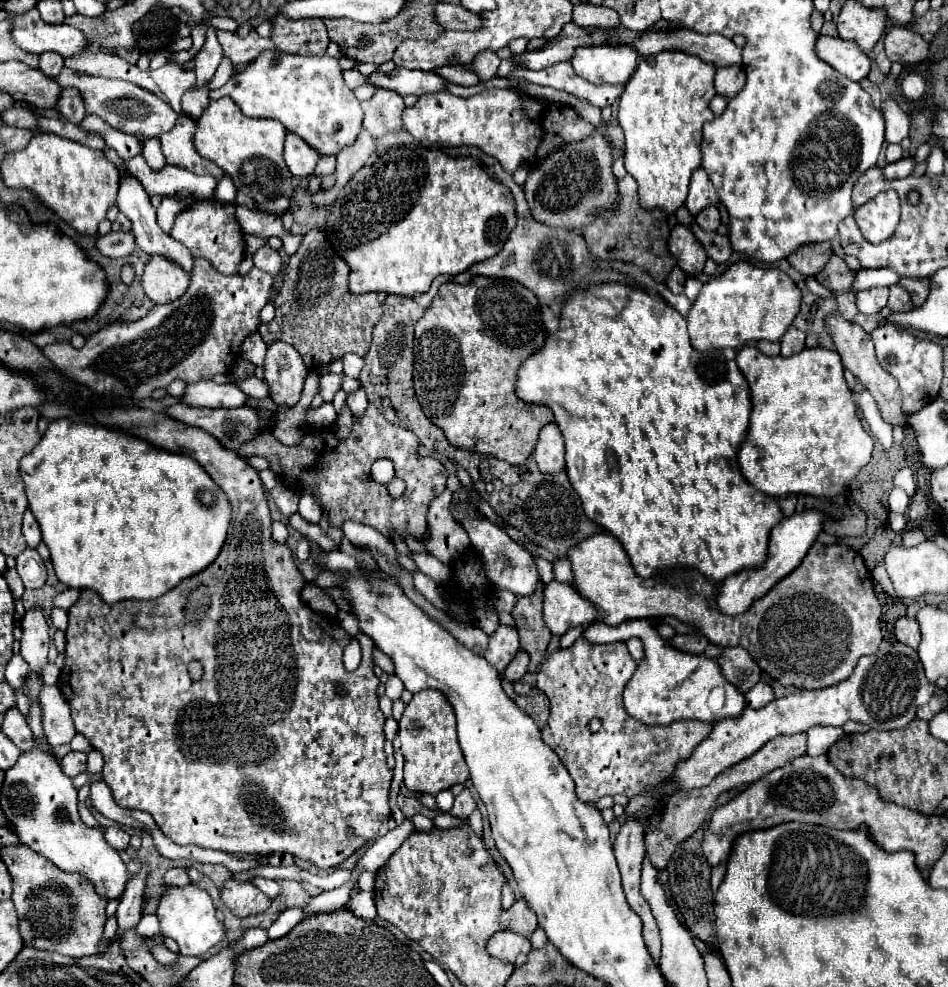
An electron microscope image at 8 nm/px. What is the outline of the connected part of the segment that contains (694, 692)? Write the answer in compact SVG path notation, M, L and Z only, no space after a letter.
M648 620L622 622L614 628L598 622L584 630L584 638L594 644L627 641L631 637L638 637L644 642L644 662L640 662L624 688L624 708L638 722L644 722L646 726L670 726L676 720L718 722L724 718L738 718L746 708L744 694L740 694L740 690L722 676L714 658L706 658L704 654L684 654L666 646L666 640L656 634L656 628L652 628Z

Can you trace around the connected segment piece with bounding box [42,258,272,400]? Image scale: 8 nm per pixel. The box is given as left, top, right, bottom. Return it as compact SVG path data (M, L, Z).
M194 258L194 268L190 274L188 290L174 302L164 306L154 306L138 322L114 322L92 334L86 344L76 350L68 342L44 346L42 354L52 362L52 368L70 382L90 388L94 394L112 398L150 398L154 390L168 388L172 380L180 378L184 382L210 380L214 374L228 374L236 363L246 336L254 334L260 326L260 310L268 302L268 292L272 278L262 270L252 268L250 274L220 274L206 258Z

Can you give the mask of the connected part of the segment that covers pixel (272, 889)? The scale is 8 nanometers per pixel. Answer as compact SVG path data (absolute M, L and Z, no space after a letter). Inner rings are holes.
M263 877L252 878L252 884L265 893L271 899L276 898L280 894L280 888L276 884L276 880L267 879Z

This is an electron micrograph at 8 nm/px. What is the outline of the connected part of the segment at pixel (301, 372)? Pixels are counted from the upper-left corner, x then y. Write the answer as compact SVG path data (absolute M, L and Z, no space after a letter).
M274 342L268 346L264 370L264 380L270 386L270 398L278 406L294 406L300 400L304 380L308 376L308 368L304 366L300 352L286 342Z

